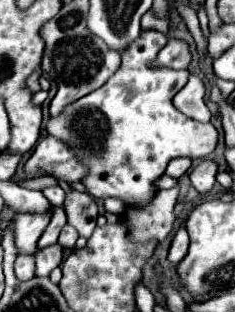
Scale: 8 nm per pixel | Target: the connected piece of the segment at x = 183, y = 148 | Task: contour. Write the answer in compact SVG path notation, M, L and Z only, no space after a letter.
M142 30L142 34L130 46L126 46L126 50L122 52L120 68L116 70L114 76L110 76L110 80L102 88L98 88L96 92L66 106L66 110L60 116L50 118L50 122L48 122L48 134L58 136L64 142L70 142L70 146L74 146L74 150L78 150L78 156L84 162L88 162L90 174L86 176L84 186L86 186L88 194L92 194L94 198L116 196L134 206L146 206L152 202L154 192L156 192L154 180L158 180L164 174L164 170L172 158L186 156L186 158L198 160L198 158L206 158L216 148L216 142L218 142L216 128L210 122L202 124L192 118L186 118L172 104L174 90L184 88L190 72L188 70L170 70L170 68L154 70L150 66L152 58L160 52L160 48L166 42L168 42L166 34L162 34L158 30Z

